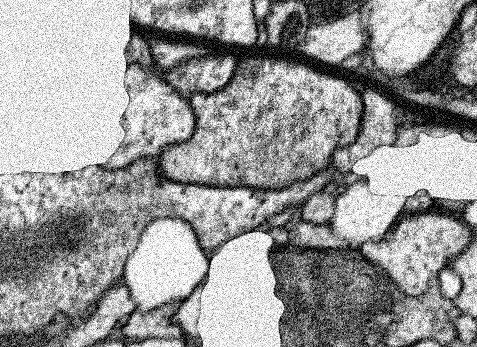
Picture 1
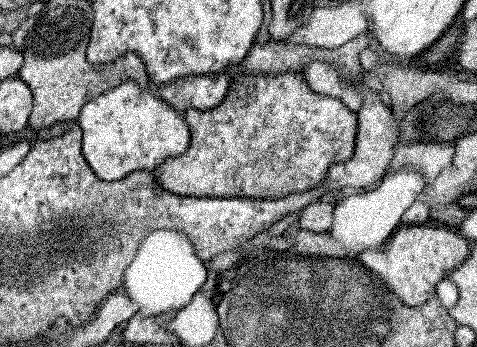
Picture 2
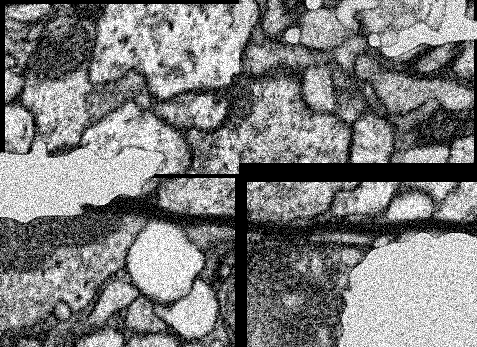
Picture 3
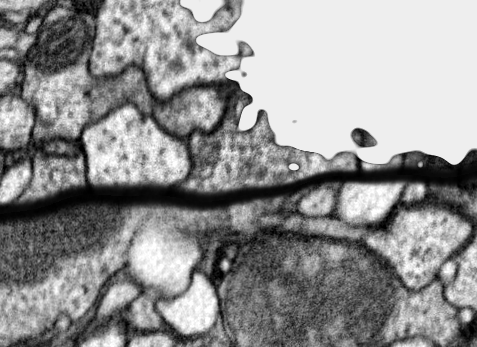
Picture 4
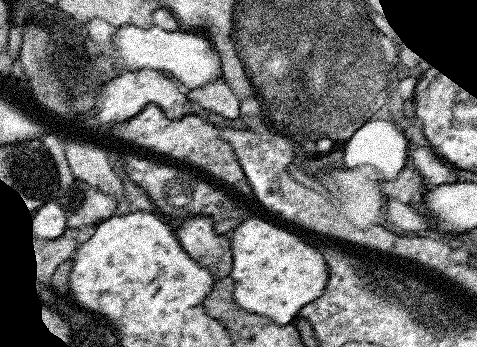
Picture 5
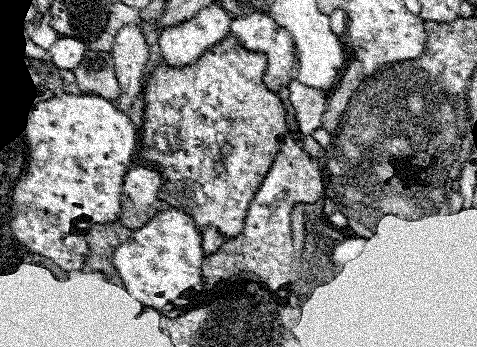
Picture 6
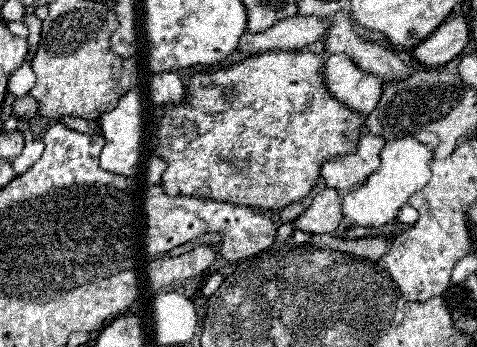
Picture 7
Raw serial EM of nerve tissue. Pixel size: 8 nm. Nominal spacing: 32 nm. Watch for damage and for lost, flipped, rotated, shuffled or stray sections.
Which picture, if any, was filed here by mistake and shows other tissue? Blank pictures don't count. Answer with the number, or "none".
none

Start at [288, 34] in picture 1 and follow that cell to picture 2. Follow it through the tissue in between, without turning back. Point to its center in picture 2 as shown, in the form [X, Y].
[291, 4]

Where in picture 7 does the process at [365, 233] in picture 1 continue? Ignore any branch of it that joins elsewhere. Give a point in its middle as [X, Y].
[406, 163]

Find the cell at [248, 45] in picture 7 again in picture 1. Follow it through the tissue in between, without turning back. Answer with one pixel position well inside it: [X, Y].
[329, 44]

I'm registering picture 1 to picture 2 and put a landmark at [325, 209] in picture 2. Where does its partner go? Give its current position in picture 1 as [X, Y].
[328, 199]

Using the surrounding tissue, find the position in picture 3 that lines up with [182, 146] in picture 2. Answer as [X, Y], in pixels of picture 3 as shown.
[184, 167]

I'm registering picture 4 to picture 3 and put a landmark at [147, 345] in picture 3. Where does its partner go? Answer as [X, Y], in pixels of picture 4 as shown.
[147, 344]

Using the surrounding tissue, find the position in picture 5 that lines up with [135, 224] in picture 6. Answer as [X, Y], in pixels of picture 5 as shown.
[227, 269]

